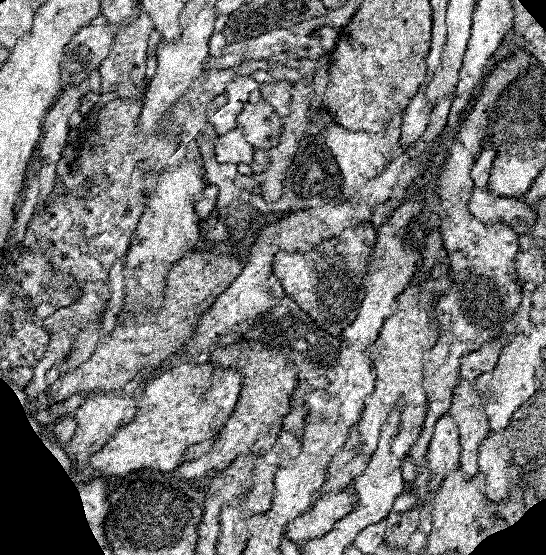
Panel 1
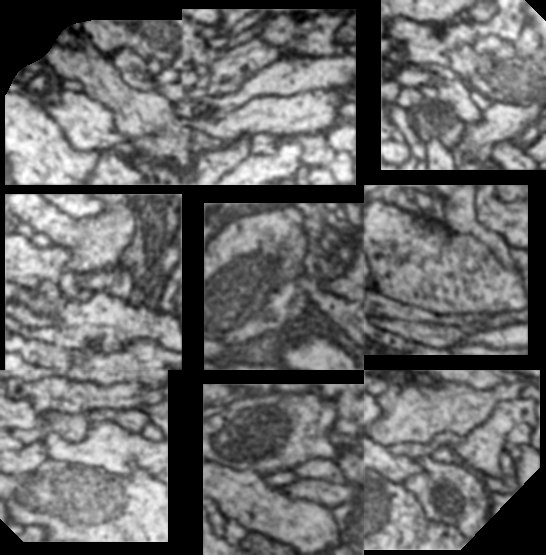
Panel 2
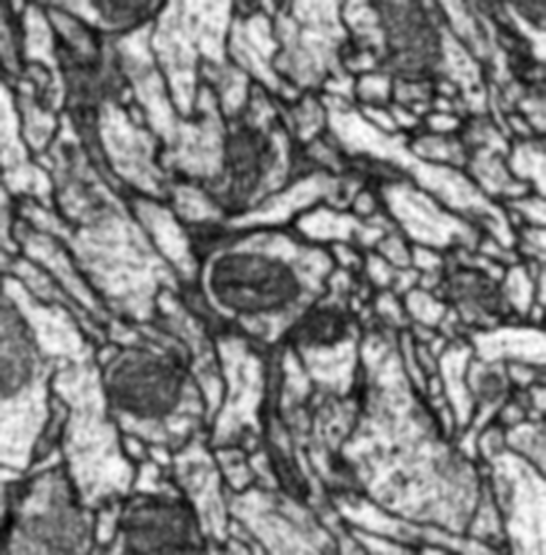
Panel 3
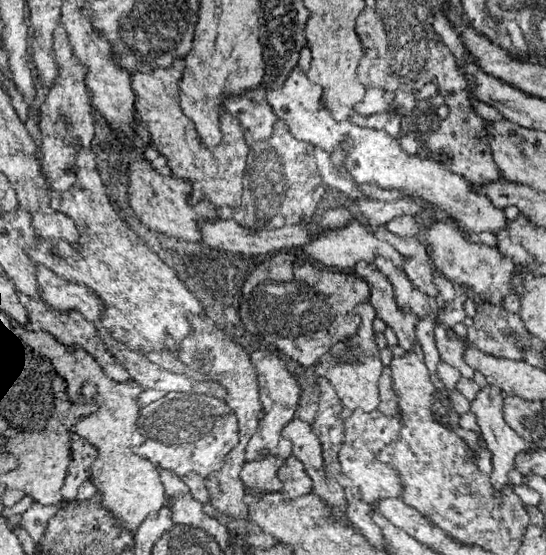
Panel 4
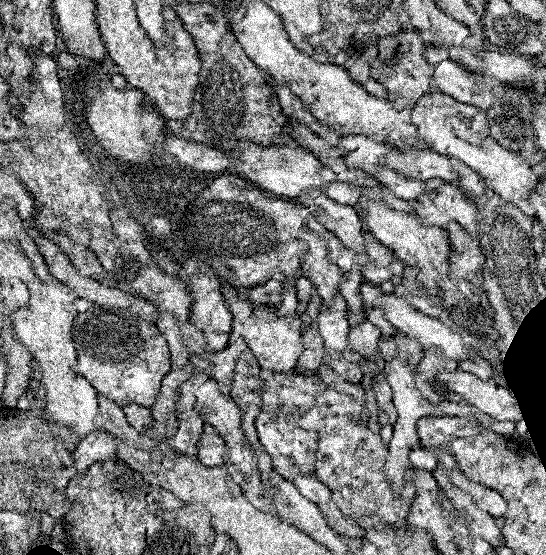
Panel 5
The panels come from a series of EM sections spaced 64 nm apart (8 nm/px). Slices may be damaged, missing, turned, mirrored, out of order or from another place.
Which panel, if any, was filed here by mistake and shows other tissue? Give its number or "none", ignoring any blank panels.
none

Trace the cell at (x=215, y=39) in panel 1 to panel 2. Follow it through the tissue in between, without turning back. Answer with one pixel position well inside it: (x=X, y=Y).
(x=411, y=96)

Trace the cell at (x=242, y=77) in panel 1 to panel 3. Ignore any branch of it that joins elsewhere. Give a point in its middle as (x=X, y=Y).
(x=427, y=261)

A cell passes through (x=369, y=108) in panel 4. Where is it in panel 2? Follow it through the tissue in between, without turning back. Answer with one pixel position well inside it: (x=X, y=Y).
(x=169, y=75)

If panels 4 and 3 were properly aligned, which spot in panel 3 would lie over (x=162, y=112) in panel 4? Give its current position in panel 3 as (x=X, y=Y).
(x=133, y=66)

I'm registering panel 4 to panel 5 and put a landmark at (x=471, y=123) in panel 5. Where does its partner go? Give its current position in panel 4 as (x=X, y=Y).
(x=536, y=147)

